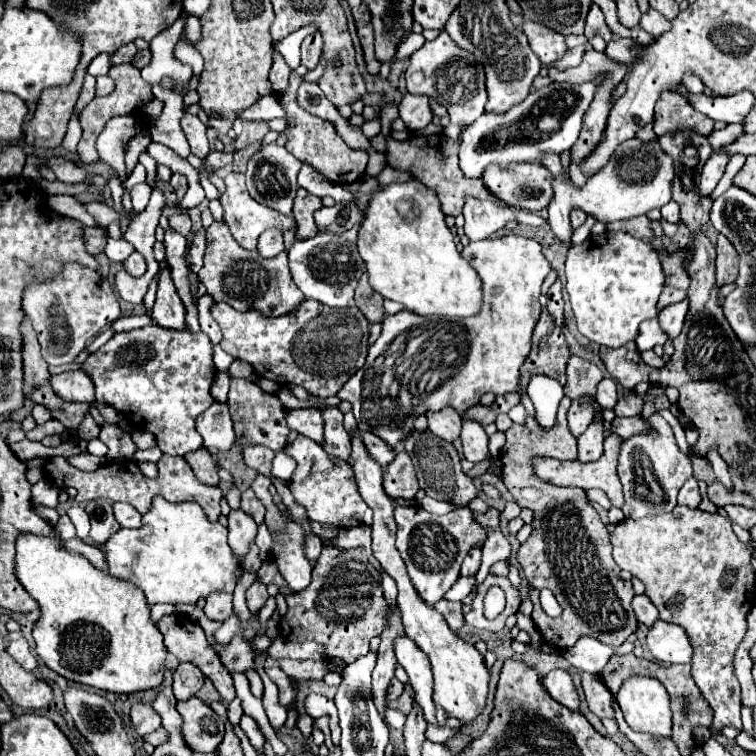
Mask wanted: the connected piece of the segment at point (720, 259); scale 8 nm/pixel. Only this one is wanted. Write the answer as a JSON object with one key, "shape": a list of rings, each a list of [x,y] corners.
{"shape":[[[719,235],[717,237],[717,285],[725,285],[725,283],[733,283],[737,277],[737,251],[733,249],[733,245]]]}

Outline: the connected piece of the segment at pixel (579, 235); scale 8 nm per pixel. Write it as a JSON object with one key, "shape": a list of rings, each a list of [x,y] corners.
{"shape":[[[587,217],[587,221],[579,227],[579,229],[575,229],[575,233],[573,233],[573,237],[571,237],[571,241],[573,241],[573,245],[577,245],[577,243],[583,243],[589,235],[591,235],[591,227],[595,225],[595,219],[591,219],[591,217]]]}

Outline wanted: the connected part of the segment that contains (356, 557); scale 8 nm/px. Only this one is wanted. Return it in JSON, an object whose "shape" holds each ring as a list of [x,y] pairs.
{"shape":[[[325,545],[317,565],[313,569],[313,581],[307,589],[285,595],[287,599],[287,613],[281,619],[281,635],[285,641],[317,641],[325,647],[327,659],[343,659],[345,665],[353,663],[357,657],[369,653],[369,639],[383,633],[383,627],[387,627],[387,601],[383,597],[381,589],[381,575],[377,569],[367,561],[367,551],[363,547],[355,549],[339,549],[333,545]]]}

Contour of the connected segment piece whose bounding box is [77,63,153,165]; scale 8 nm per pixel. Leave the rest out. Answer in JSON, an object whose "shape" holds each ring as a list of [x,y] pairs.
{"shape":[[[121,63],[121,65],[113,65],[109,69],[109,77],[115,81],[115,91],[107,97],[95,97],[79,115],[79,121],[81,121],[81,129],[83,129],[83,137],[79,141],[79,147],[77,147],[77,153],[79,153],[79,159],[81,163],[85,165],[95,165],[99,163],[99,155],[97,155],[97,149],[95,149],[95,139],[97,135],[103,131],[105,123],[111,119],[111,117],[117,117],[117,115],[137,115],[137,109],[149,101],[153,101],[153,91],[151,91],[151,85],[147,85],[143,79],[141,79],[141,73],[135,65],[131,63]]]}

